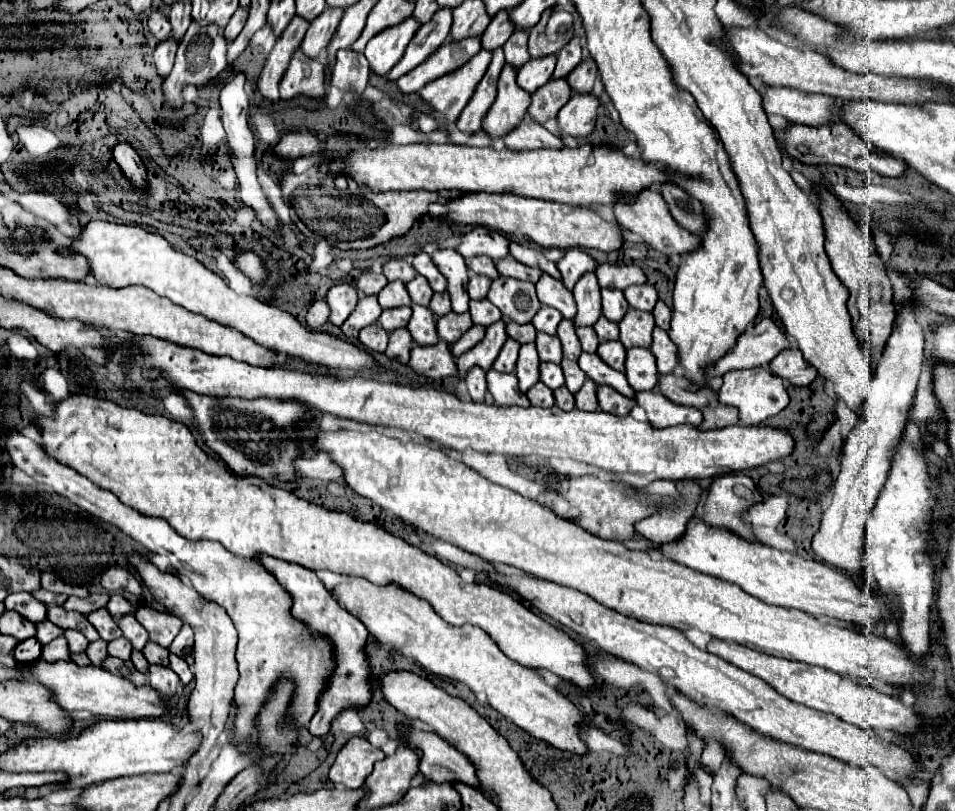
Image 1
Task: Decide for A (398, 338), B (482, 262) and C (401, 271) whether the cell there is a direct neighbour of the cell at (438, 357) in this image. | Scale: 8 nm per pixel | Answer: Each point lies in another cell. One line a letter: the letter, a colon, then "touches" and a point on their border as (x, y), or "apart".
A: touches (410, 352)
B: apart
C: apart

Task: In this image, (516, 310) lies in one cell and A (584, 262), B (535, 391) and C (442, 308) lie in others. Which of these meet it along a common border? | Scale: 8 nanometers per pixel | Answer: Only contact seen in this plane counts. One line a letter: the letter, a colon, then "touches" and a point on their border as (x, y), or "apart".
A: apart
B: apart
C: apart

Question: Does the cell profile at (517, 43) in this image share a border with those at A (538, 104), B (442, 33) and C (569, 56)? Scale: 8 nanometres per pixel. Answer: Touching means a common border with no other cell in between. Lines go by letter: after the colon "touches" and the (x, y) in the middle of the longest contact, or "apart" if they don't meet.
A: apart
B: apart
C: apart

